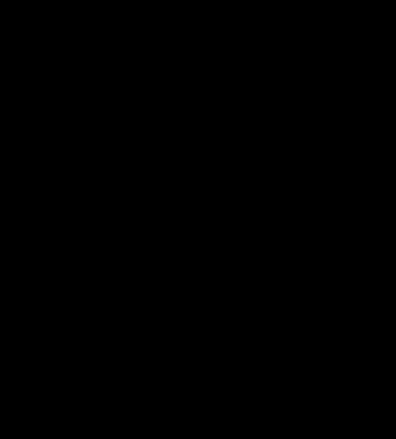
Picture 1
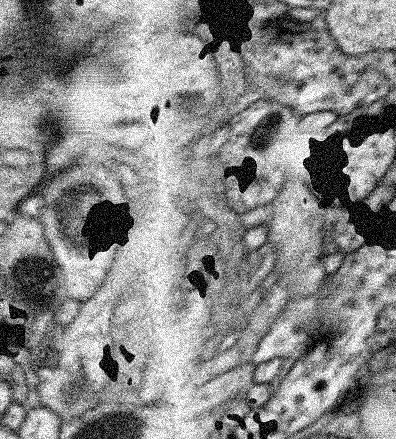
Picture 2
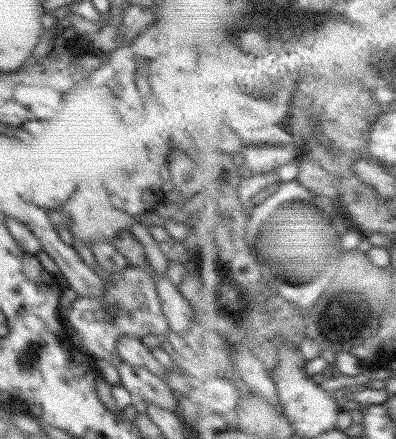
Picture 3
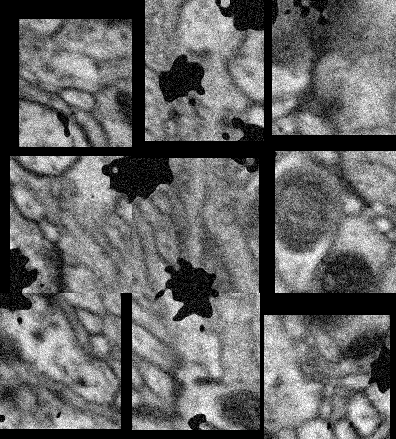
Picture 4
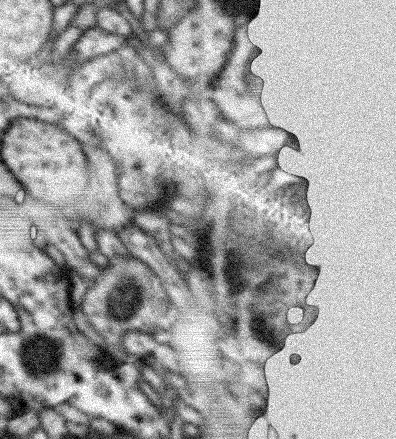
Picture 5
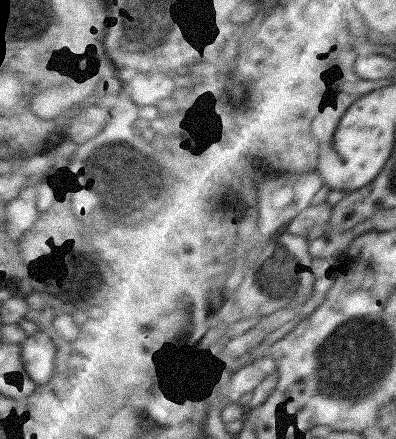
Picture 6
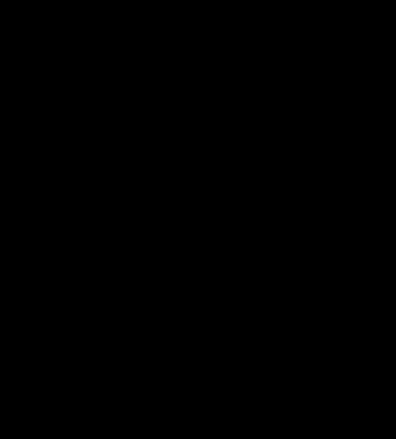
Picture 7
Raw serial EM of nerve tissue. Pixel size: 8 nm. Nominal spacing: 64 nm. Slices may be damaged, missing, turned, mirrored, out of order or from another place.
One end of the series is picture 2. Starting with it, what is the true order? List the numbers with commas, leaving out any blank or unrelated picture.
2, 4, 3, 5, 6

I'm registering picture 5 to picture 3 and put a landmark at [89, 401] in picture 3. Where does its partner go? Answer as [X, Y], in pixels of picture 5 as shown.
[126, 384]

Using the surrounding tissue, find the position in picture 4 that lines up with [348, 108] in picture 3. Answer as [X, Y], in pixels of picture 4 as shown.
[370, 76]

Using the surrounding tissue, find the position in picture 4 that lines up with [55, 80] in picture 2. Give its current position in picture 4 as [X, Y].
[328, 59]

